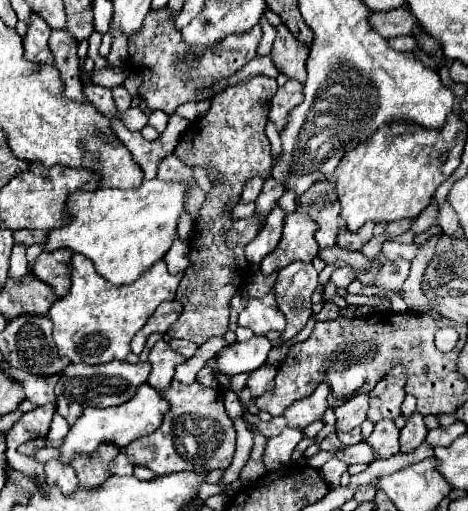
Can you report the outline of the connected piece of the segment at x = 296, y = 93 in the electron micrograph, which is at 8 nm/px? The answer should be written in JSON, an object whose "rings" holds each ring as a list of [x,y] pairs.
{"rings":[[[289,80],[285,86],[277,90],[277,94],[271,100],[271,110],[269,110],[269,120],[275,124],[277,132],[285,128],[285,122],[289,118],[289,110],[299,106],[303,102],[303,86],[299,82]]]}

